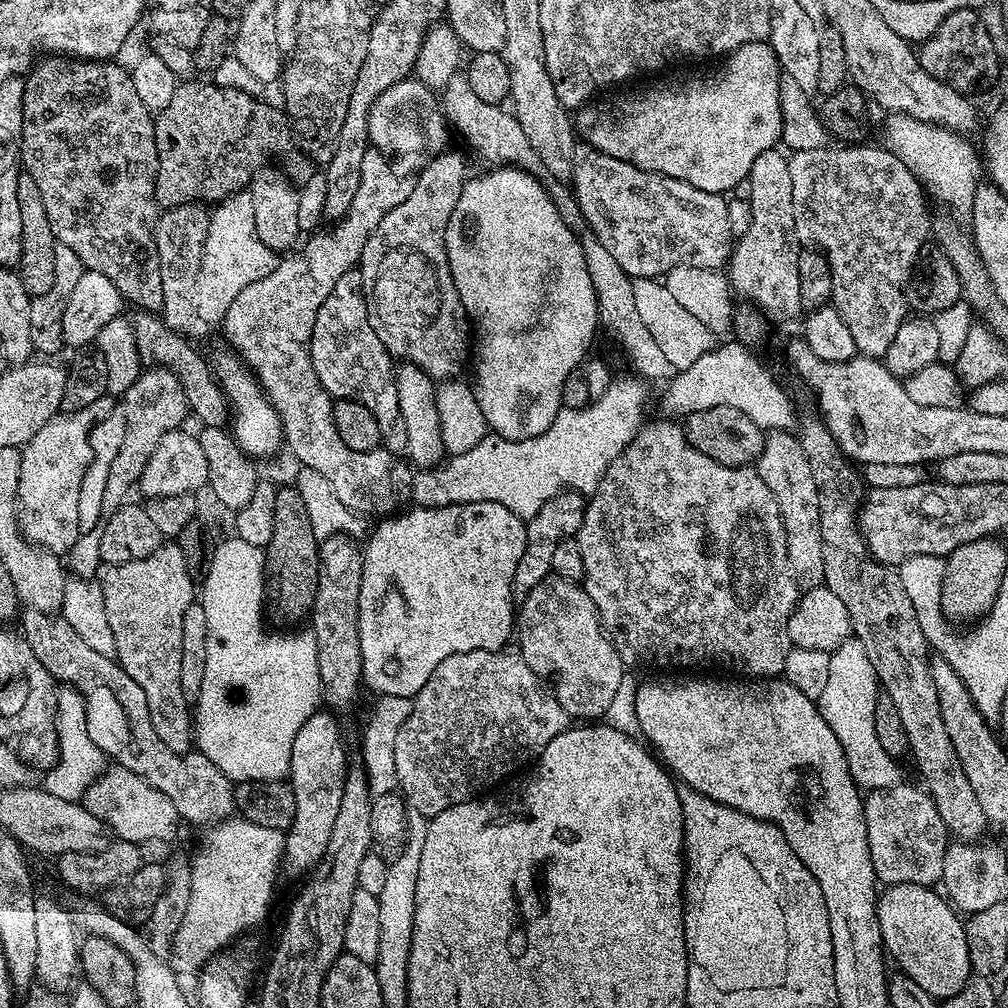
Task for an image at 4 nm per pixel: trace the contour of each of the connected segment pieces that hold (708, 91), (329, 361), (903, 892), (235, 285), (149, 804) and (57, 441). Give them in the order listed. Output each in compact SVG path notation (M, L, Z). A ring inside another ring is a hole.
M755 40L746 46L742 46L737 52L731 53L724 62L725 64L717 72L709 74L708 80L703 80L700 76L694 77L693 80L684 80L677 86L676 92L672 88L648 88L641 96L616 96L613 100L597 99L595 102L589 102L575 113L575 131L583 143L584 140L588 143L587 147L589 149L606 154L610 158L620 158L621 160L630 162L630 166L638 166L638 170L646 170L654 174L678 178L690 186L698 186L698 190L728 194L731 188L736 188L739 184L741 187L747 181L750 170L754 166L754 158L758 158L758 154L766 154L766 150L777 147L781 143L782 106L780 105L780 77L782 69L778 58L774 54L771 43L763 40ZM744 72L753 72L752 80Z
M359 270L342 274L330 290L326 302L316 315L314 330L311 334L311 360L321 386L333 399L354 399L358 394L372 394L368 386L380 386L380 402L384 408L373 410L380 423L381 445L393 454L407 453L406 422L402 422L402 410L398 406L398 390L394 379L394 360L370 319L370 304L362 291L364 279Z
M895 882L889 885L885 892L883 889L879 893L876 902L878 926L882 930L887 955L891 959L893 956L900 963L899 971L914 978L926 994L947 998L960 992L973 975L964 933L965 921L958 915L957 909L931 887Z
M251 191L233 192L225 200L219 201L208 217L202 266L198 270L198 282L194 282L195 319L204 324L219 325L226 310L230 310L230 302L234 302L234 298L238 298L238 294L242 294L250 282L266 278L266 274L276 269L277 263L277 253L268 248L262 238L258 238Z
M119 766L108 767L112 768L105 772L103 769L83 794L82 803L90 814L100 819L113 837L130 840L137 846L143 845L143 840L170 839L178 825L174 802L170 802L162 790L154 790L154 786L138 774Z
M106 395L98 398L98 402L90 402L90 406L86 406L77 412L60 412L50 418L50 422L46 422L46 426L42 426L42 430L38 430L38 434L34 434L34 438L30 438L27 444L22 448L22 478L18 478L18 522L20 529L24 532L24 537L32 544L37 544L39 548L46 548L49 552L57 554L67 554L74 546L76 539L82 534L82 527L80 528L80 491L84 488L84 475L88 472L88 467L92 464L92 431L96 428L96 423L99 420L104 420L118 408L117 401L113 397Z

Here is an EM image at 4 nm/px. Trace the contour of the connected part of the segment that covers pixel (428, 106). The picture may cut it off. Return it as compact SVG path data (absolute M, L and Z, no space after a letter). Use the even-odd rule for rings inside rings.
M419 79L399 80L370 106L368 139L375 151L387 156L392 167L401 174L416 174L434 157L449 147L449 121L443 107Z

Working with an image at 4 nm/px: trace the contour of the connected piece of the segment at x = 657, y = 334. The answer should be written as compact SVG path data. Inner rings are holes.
M635 277L632 284L638 317L678 372L686 370L713 348L716 336L680 305L663 281L655 277Z

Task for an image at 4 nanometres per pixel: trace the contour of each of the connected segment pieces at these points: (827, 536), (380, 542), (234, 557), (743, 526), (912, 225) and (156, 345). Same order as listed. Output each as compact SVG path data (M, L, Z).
M805 419L802 424L802 435L799 437L802 450L806 450L806 458L810 458L810 466L816 469L816 475L820 481L822 495L820 497L820 525L822 526L822 558L824 559L824 582L823 587L834 590L834 594L838 594L838 598L842 598L843 604L846 605L846 610L852 618L852 630L855 639L860 640L866 646L866 654L870 654L872 665L876 671L876 678L879 687L883 693L894 701L894 707L897 708L899 716L902 718L902 727L906 729L906 738L908 739L908 747L910 749L911 759L916 759L916 768L920 771L921 776L924 778L923 787L926 789L932 801L936 804L938 814L942 814L942 822L947 826L949 833L952 833L957 839L964 842L976 842L981 839L980 836L984 831L990 828L990 823L986 814L983 813L982 806L978 804L977 795L971 789L970 782L967 781L966 774L963 773L962 762L958 758L958 753L954 750L954 744L950 740L950 736L946 732L946 725L942 720L942 710L939 709L938 692L934 686L934 680L931 677L931 666L929 664L930 645L928 640L922 634L922 626L918 626L918 618L914 614L914 606L910 602L910 598L906 596L906 586L902 584L902 578L899 571L895 567L887 564L882 564L880 561L873 558L872 553L868 551L868 543L864 540L863 534L860 532L860 525L858 523L858 496L852 492L839 492L840 484L835 480L836 472L832 467L836 464L836 456L838 457L838 449L836 440L828 433L828 427L819 419L808 420Z
M470 502L469 504L444 504L441 508L409 507L409 512L389 515L381 519L380 524L372 532L372 537L362 548L364 565L362 566L362 586L358 594L358 610L360 611L360 645L362 646L362 666L364 667L363 687L381 696L406 696L415 698L426 686L430 674L443 660L454 654L462 654L470 650L503 649L508 639L514 636L514 570L518 570L518 558L522 558L522 550L528 545L528 530L525 521L516 516L506 506L498 502Z
M246 538L240 540L224 540L220 545L213 547L208 562L208 572L202 577L204 589L199 589L198 603L202 610L206 610L206 670L202 676L202 686L198 693L200 709L197 707L194 712L194 744L195 747L222 774L226 774L229 780L239 782L241 780L282 780L288 776L290 766L290 754L294 746L294 738L298 730L321 707L322 693L320 690L320 679L318 678L318 650L316 649L316 637L311 631L304 632L267 632L264 629L264 616L260 611L266 608L266 577L264 574L264 561L266 559L265 549L258 546L250 546Z
M656 418L656 421L645 423L631 442L626 446L626 450L622 450L622 454L618 458L614 458L612 465L606 470L606 474L600 479L600 484L596 487L596 491L591 493L590 499L587 501L584 509L584 521L580 527L580 531L576 533L575 538L581 546L582 561L585 567L584 577L582 579L582 587L586 590L586 594L590 594L590 598L596 607L596 613L600 615L600 622L604 625L605 632L608 633L613 644L616 645L616 653L620 655L625 665L632 666L637 660L640 664L657 664L660 668L668 668L671 664L681 664L682 667L688 668L684 670L708 670L704 668L725 668L725 673L735 674L740 678L776 678L783 673L786 666L786 658L792 651L794 645L788 638L788 619L794 609L796 602L800 599L802 592L796 582L796 575L792 573L790 566L790 558L788 557L788 535L784 529L784 522L778 502L774 498L774 494L770 494L770 486L766 486L766 482L762 482L762 478L751 467L731 468L730 466L722 466L722 462L714 462L714 458L710 458L702 450L698 450L688 440L687 431L675 419Z
M825 146L809 152L792 152L788 156L788 165L790 180L794 182L796 239L801 245L823 252L830 262L830 304L838 310L838 314L842 314L842 322L846 322L846 327L854 337L857 353L883 358L886 350L890 350L898 328L910 315L910 300L906 293L914 280L912 271L916 263L917 268L921 263L924 243L933 235L934 220L928 217L929 197L925 185L917 176L887 148L868 147Z
M143 310L137 311L131 317L134 338L138 346L141 361L148 366L170 368L180 379L184 393L188 399L188 411L193 417L197 416L204 426L220 426L229 419L230 409L224 399L224 391L217 384L209 363L196 353L196 348L175 328L167 328L159 315Z

